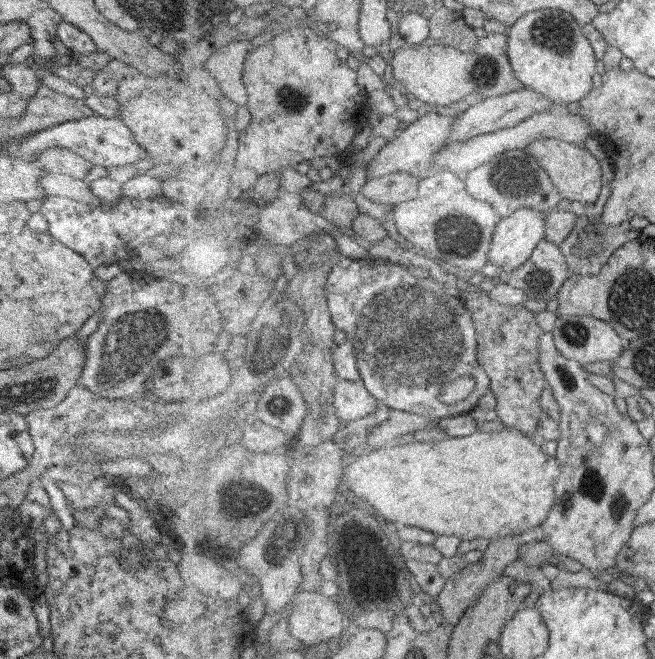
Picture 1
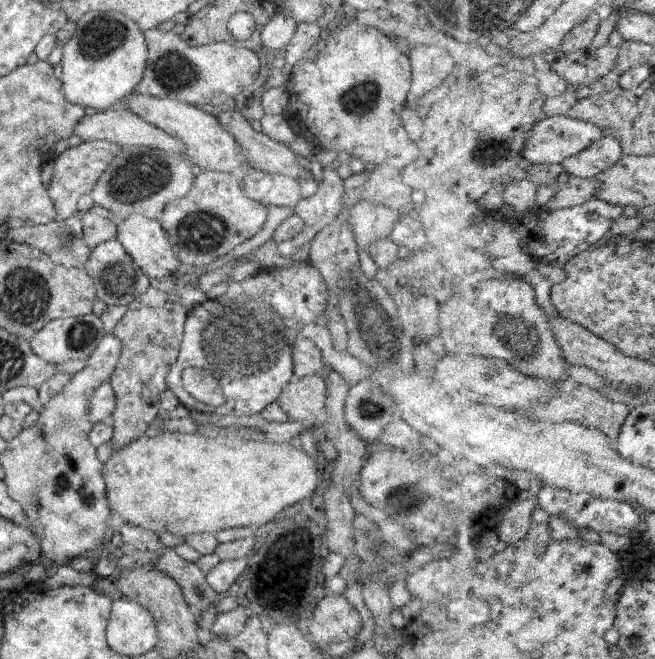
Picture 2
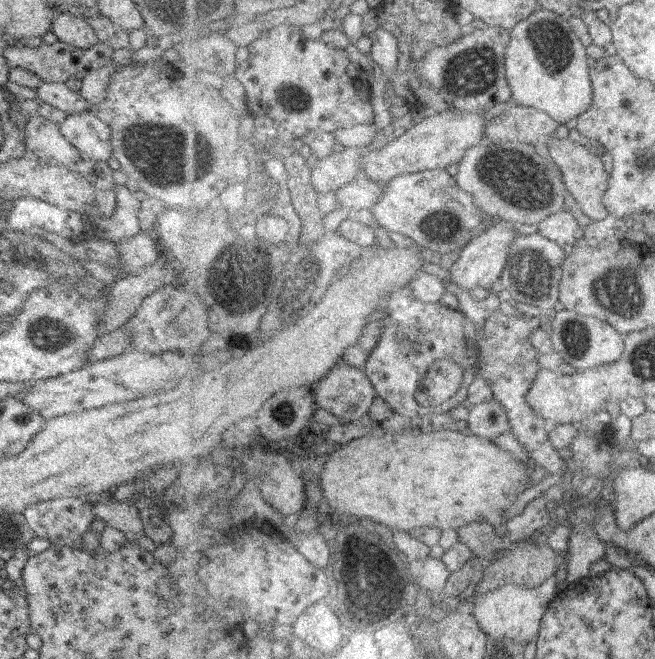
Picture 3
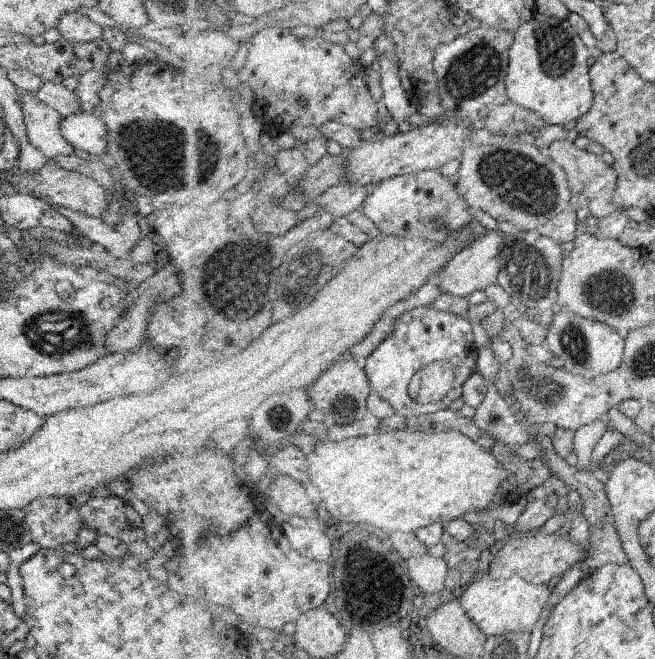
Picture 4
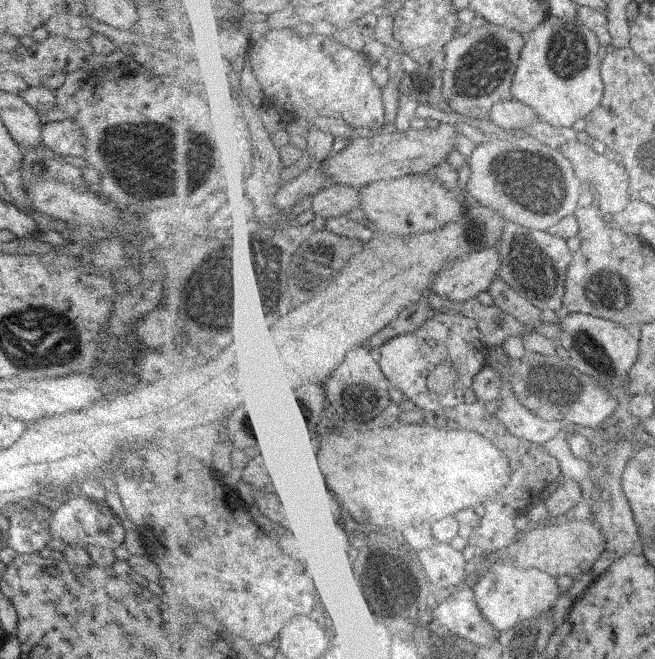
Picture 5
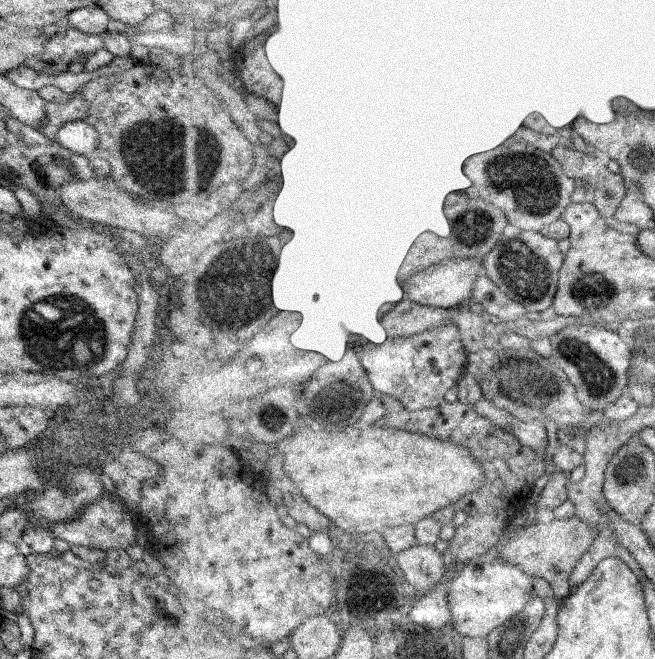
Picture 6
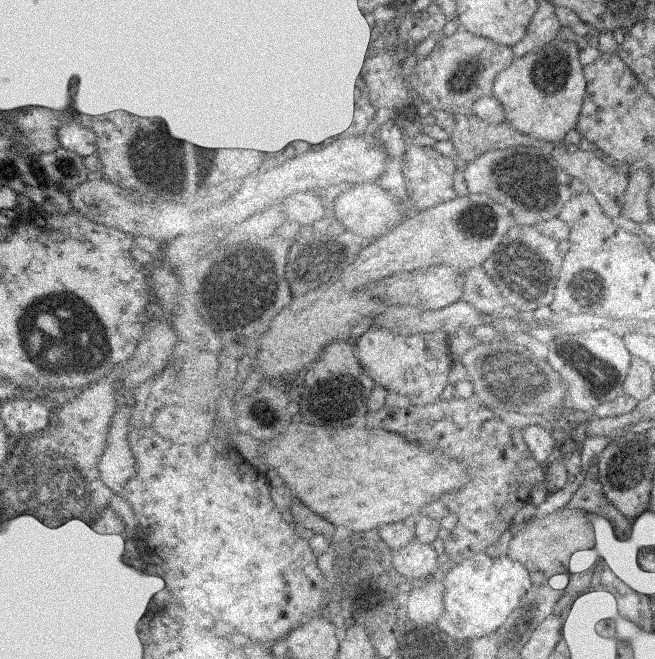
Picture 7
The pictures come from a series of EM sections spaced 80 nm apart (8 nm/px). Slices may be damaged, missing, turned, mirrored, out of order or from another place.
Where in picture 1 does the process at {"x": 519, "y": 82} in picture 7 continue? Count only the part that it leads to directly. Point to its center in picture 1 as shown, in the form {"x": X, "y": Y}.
{"x": 550, "y": 52}

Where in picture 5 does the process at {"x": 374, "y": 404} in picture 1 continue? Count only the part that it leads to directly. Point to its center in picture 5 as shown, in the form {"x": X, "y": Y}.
{"x": 361, "y": 391}

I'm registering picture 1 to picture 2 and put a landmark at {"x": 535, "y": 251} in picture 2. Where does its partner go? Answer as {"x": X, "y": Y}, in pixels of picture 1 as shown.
{"x": 119, "y": 251}

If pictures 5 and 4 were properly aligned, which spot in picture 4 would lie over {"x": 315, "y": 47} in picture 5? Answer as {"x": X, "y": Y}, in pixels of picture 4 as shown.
{"x": 306, "y": 49}

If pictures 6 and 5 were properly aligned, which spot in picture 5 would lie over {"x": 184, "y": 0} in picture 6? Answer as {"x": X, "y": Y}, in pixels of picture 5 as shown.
{"x": 173, "y": 3}

